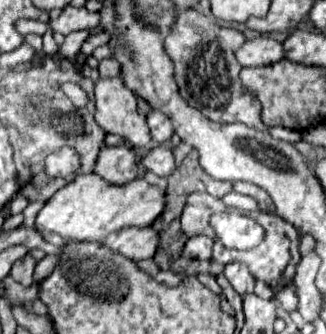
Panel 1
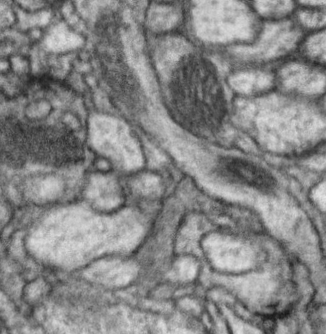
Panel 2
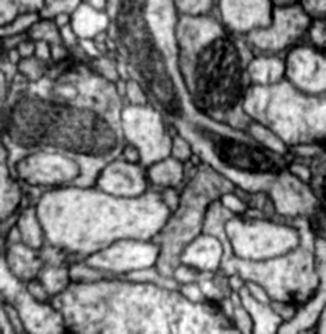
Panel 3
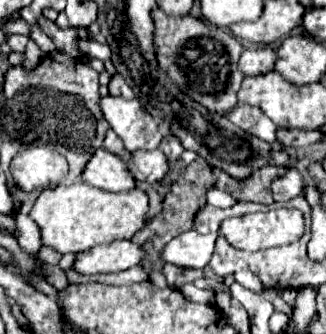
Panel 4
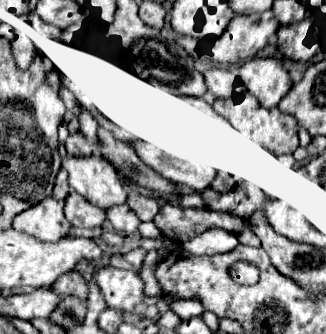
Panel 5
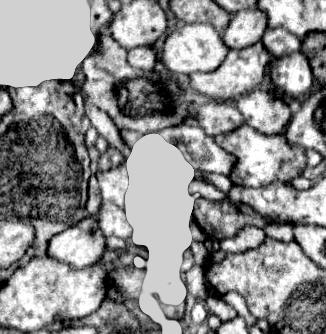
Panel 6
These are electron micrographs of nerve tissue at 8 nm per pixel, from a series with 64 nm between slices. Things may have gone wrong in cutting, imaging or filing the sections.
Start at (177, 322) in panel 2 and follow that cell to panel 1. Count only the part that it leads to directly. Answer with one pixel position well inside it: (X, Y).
(101, 305)

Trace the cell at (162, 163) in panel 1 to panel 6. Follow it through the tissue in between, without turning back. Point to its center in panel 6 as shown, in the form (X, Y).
(113, 222)

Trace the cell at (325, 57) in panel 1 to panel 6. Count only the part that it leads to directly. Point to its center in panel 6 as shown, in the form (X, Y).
(263, 112)

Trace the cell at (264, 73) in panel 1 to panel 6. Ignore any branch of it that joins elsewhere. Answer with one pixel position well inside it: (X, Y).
(260, 159)

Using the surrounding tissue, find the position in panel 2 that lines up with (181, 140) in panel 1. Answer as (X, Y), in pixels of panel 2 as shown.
(177, 163)

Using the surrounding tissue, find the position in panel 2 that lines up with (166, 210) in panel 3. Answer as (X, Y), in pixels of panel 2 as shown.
(141, 229)

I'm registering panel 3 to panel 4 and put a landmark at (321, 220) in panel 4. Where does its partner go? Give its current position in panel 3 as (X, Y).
(323, 231)

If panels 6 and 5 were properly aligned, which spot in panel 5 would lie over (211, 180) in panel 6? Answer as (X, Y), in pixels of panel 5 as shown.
(181, 189)

